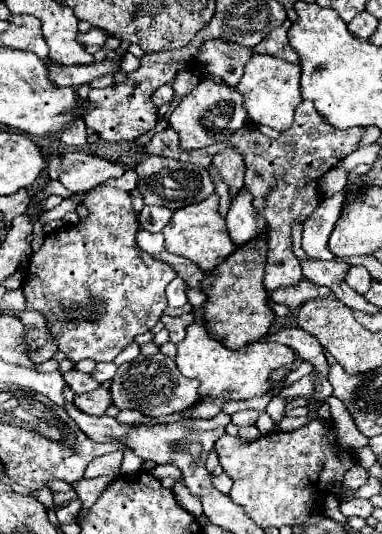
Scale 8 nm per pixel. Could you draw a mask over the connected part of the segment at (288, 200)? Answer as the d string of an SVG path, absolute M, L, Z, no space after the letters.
M303 100L295 110L295 120L289 130L285 130L277 140L265 138L257 126L249 124L243 126L239 132L231 134L227 142L213 144L207 150L195 150L195 152L179 152L177 134L171 132L171 128L165 128L157 132L143 150L147 154L155 156L169 156L179 162L191 162L199 168L207 168L211 158L221 152L225 146L233 146L245 160L245 188L253 196L253 208L259 212L267 222L267 262L265 262L265 278L263 286L273 292L283 286L293 286L301 280L301 268L299 260L291 250L291 224L303 222L307 216L319 206L319 178L337 166L339 160L343 160L347 154L357 150L357 144L363 136L363 128L347 128L339 130L323 120L315 112L315 106L311 106L309 100Z

